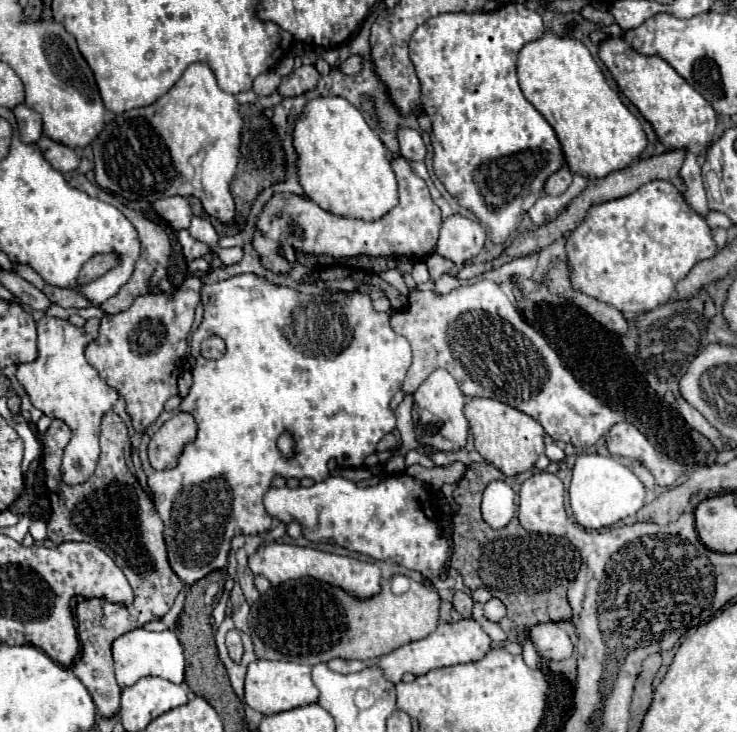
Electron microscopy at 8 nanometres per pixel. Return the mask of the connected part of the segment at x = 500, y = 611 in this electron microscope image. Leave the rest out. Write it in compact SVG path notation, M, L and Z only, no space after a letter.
M490 599L490 601L484 605L484 617L486 617L488 621L498 623L500 619L504 619L504 615L506 615L506 607L502 605L500 599Z

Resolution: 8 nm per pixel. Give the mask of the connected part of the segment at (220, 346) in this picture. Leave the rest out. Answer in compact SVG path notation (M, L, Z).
M211 336L203 340L204 344L201 347L201 354L207 359L221 358L226 352L224 341L217 336Z

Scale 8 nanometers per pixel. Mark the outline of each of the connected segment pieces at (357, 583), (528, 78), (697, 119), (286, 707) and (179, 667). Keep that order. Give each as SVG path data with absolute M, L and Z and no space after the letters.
M268 543L260 547L254 555L248 557L248 567L254 575L264 575L272 585L280 585L282 581L296 579L296 577L314 577L318 581L326 581L330 585L342 587L344 591L356 597L372 597L381 589L382 569L378 561L360 561L348 555L334 555L328 551L312 549L312 547L298 547L288 543Z
M546 31L520 49L516 71L524 97L556 131L572 173L604 177L610 171L628 167L644 151L646 135L640 121L610 89L582 41Z
M610 37L608 41L600 43L598 51L600 59L616 79L620 91L628 97L628 101L642 113L642 117L654 127L656 137L668 151L686 149L686 159L680 169L680 177L686 183L686 201L688 205L702 217L708 215L706 191L700 177L698 155L708 149L714 141L716 127L718 127L718 113L710 103L692 87L688 85L664 59L660 57L644 57L638 55L622 37Z
M260 661L248 665L246 673L246 697L244 701L262 715L274 715L280 711L290 711L302 705L318 701L318 689L310 679L310 667L290 661Z
M146 629L128 631L112 643L112 657L116 663L116 681L122 689L150 675L168 679L176 685L184 681L184 655L182 655L178 637L172 631L162 631L162 633L152 633Z

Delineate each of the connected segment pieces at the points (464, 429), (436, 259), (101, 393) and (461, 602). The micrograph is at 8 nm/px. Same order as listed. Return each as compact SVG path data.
M436 369L414 393L412 419L418 441L422 441L428 451L460 449L468 437L468 421L464 417L462 407L464 407L464 395L460 393L454 377L444 369Z
M436 253L429 256L425 263L429 271L430 280L432 281L436 281L442 275L450 274L454 271L454 263L449 259L440 257Z
M40 317L36 321L38 357L30 363L20 363L16 373L32 405L50 419L62 419L72 429L72 439L62 459L62 479L68 485L84 483L94 473L100 455L100 419L118 399L118 393L100 379L98 371L84 357L84 347L98 337L98 327L100 319L88 319L84 327L74 327L66 319Z
M456 591L456 593L454 593L452 605L454 605L454 609L456 609L462 617L470 617L472 603L474 603L474 599L472 599L470 595L466 595L466 593L462 593L462 591Z

